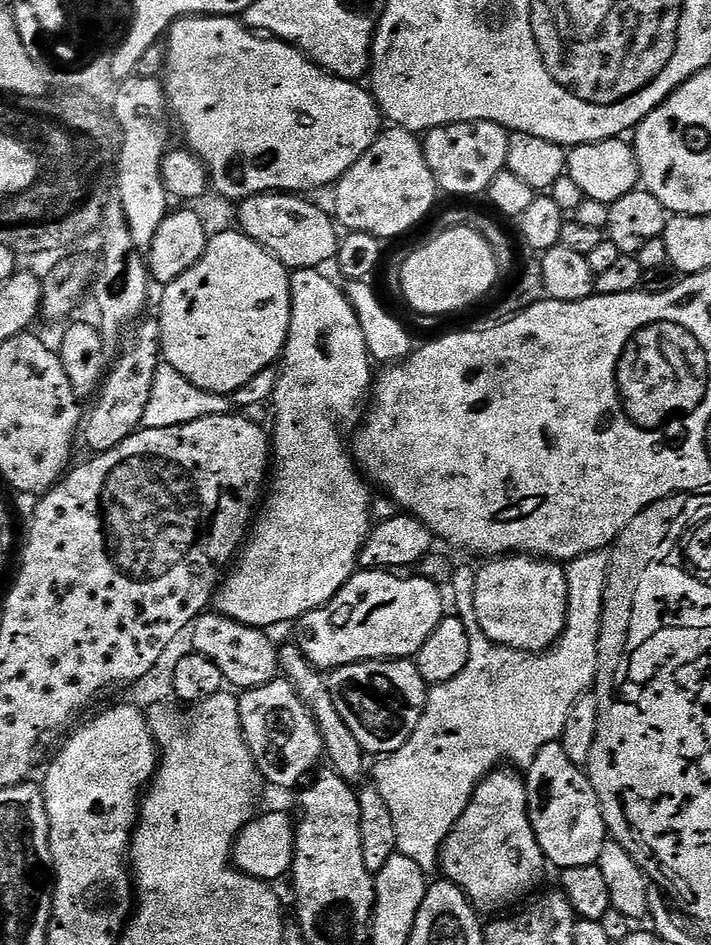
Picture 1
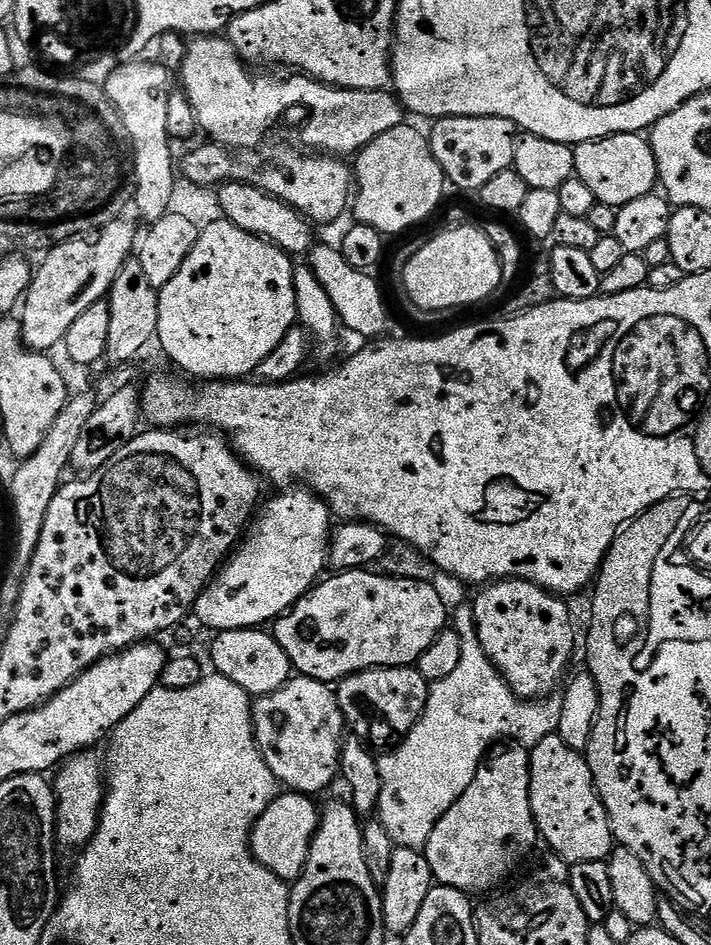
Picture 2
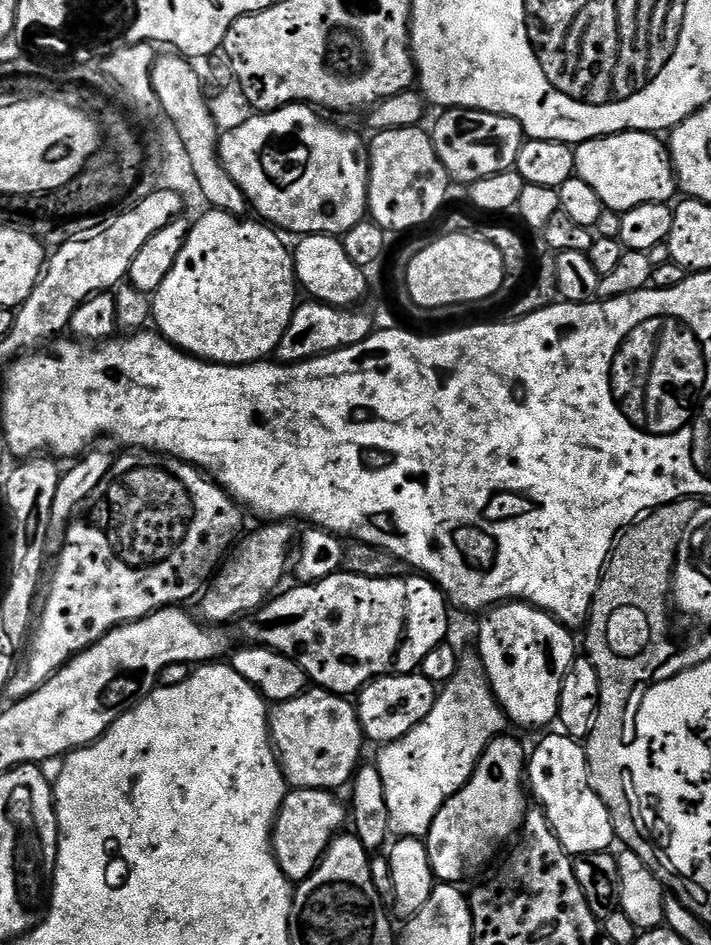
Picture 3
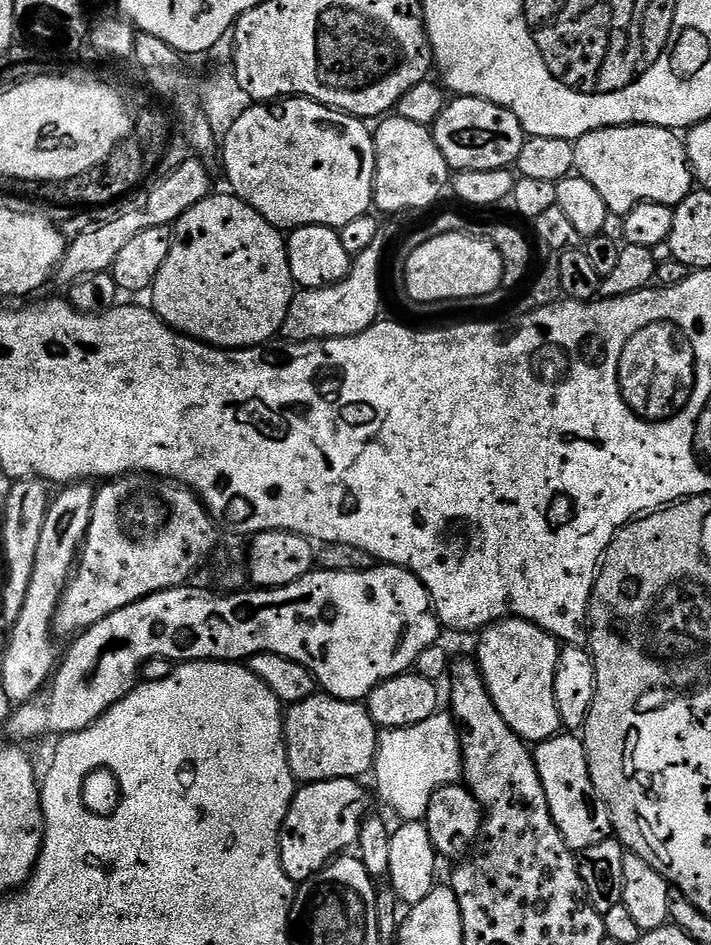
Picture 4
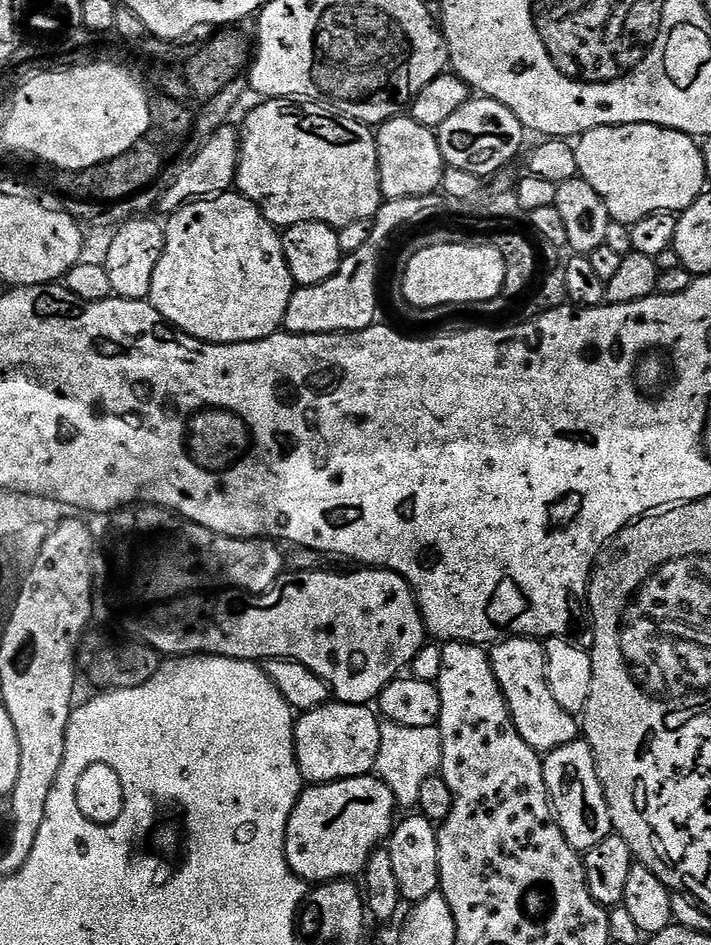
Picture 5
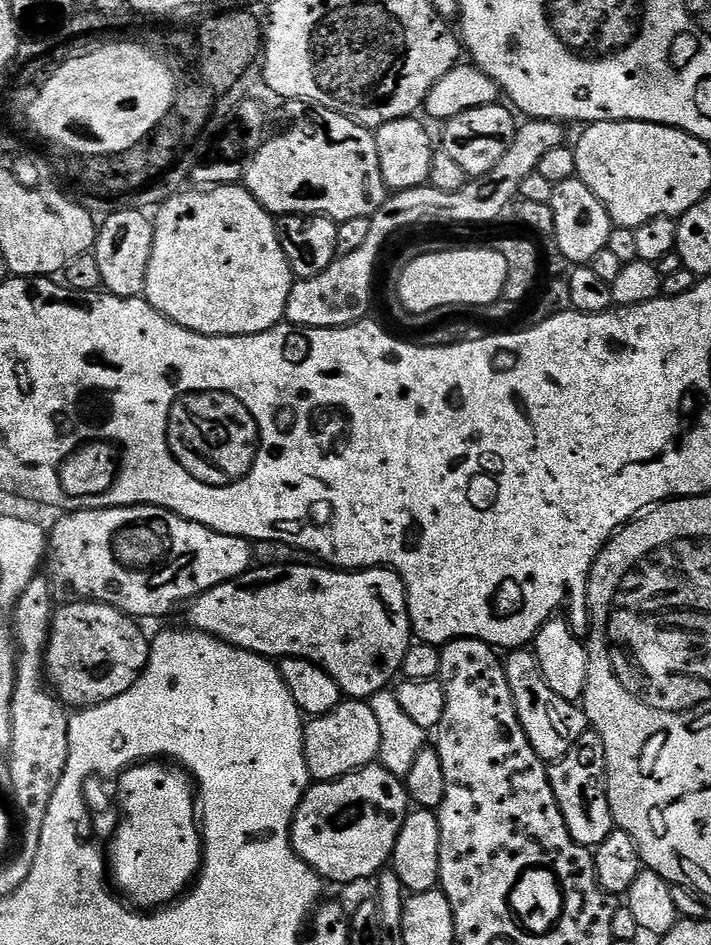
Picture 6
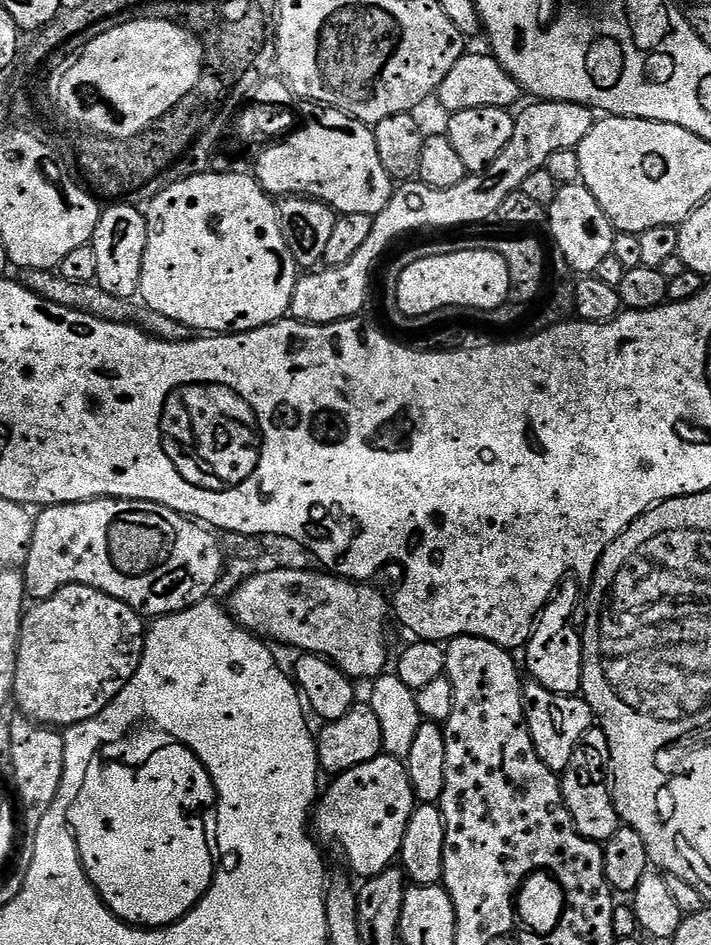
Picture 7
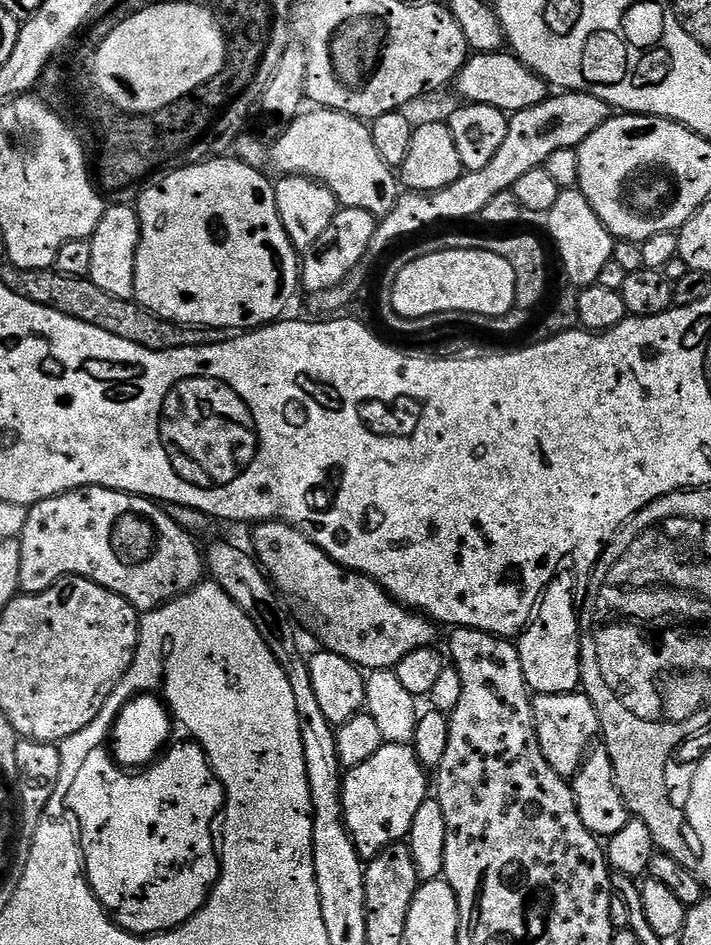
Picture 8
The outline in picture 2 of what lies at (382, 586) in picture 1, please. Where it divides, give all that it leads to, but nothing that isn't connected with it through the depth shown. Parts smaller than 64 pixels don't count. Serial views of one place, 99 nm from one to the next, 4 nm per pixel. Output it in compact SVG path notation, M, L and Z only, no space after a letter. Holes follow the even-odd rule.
M367 570L336 572L330 576L321 579L311 592L307 592L274 624L276 640L292 659L292 667L299 675L332 686L347 676L369 672L371 668L407 668L419 661L426 646L434 642L439 632L445 631L447 624L444 623L447 620L449 623L449 609L444 607L442 598L438 598L436 591L428 584L391 580L370 574Z

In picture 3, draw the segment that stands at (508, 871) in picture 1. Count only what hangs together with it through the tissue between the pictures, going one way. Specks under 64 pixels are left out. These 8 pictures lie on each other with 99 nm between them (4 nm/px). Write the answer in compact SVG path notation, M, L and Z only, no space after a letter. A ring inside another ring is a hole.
M507 736L488 745L466 786L440 807L430 826L426 843L432 875L437 881L461 882L471 872L486 867L488 859L521 831L526 803L520 783L523 785L526 780L526 748L524 752L514 737Z

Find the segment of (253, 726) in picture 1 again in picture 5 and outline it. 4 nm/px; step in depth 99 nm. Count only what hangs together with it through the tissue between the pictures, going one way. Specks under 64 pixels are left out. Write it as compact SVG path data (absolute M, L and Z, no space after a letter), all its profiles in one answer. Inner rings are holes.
M329 702L299 713L296 722L298 770L309 785L369 775L375 769L380 745L381 717L366 704Z

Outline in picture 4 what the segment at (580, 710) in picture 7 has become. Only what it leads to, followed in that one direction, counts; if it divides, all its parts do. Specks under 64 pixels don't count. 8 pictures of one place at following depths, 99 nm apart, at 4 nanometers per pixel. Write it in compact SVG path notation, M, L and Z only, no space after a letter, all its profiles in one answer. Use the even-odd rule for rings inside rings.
M513 618L489 624L479 633L480 645L474 659L480 665L498 714L506 718L506 726L525 742L548 740L561 731L558 702L554 694L556 663L560 660L561 641L528 620Z

